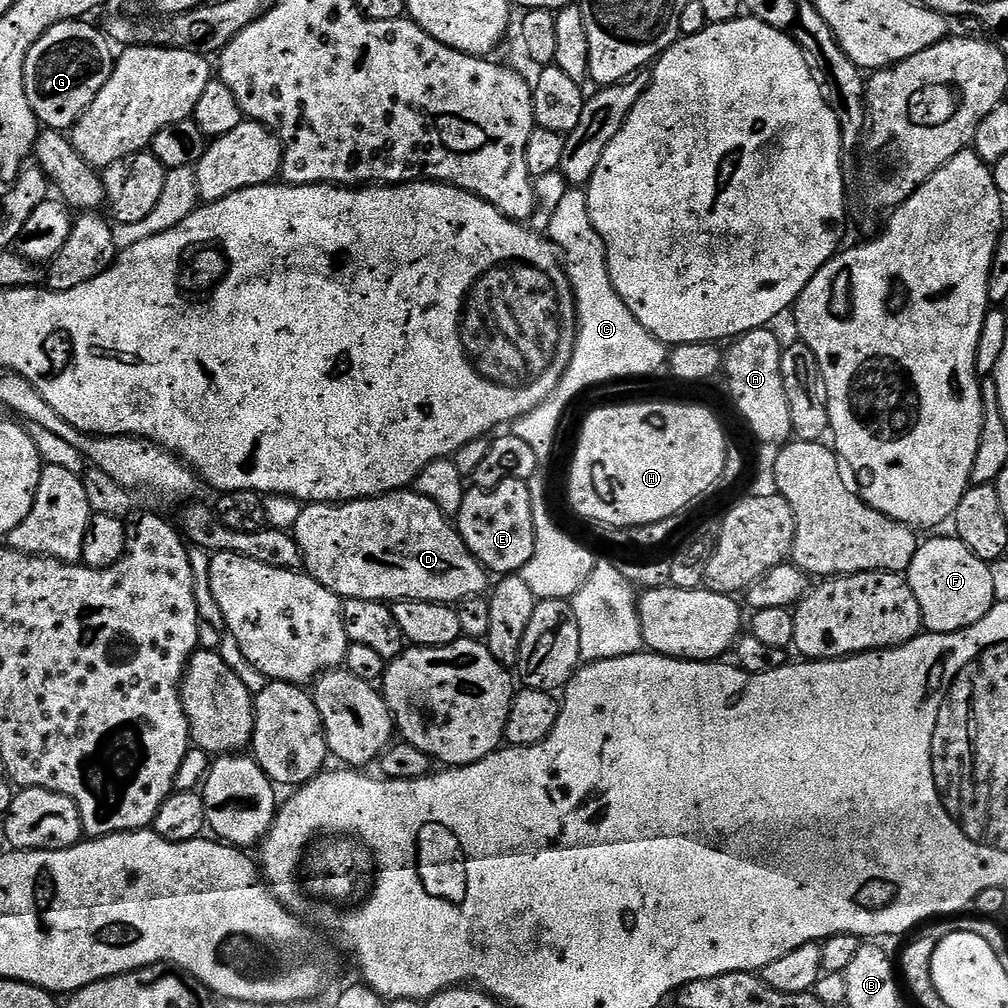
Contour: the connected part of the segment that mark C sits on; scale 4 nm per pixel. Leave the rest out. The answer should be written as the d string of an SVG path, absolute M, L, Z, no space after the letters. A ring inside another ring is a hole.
M570 188L560 199L560 203L549 211L547 239L561 254L561 268L565 270L565 279L569 291L574 294L576 306L576 336L574 346L570 348L568 361L561 371L558 392L546 404L532 408L526 415L520 416L510 426L511 435L522 442L550 442L548 426L556 424L564 402L570 394L576 394L582 386L588 386L588 380L594 386L602 378L636 374L665 366L667 363L667 345L656 340L632 315L629 308L617 298L609 280L608 265L601 249L593 242L588 232L587 193L580 188Z

